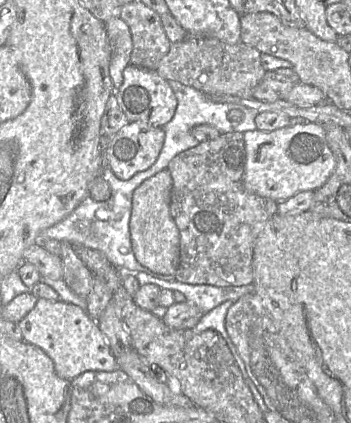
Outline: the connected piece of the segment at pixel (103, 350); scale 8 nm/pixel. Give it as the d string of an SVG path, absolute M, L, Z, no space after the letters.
M39 298L34 308L18 322L18 327L23 341L42 349L52 359L56 374L64 380L72 381L88 371L119 369L97 322L76 305Z

